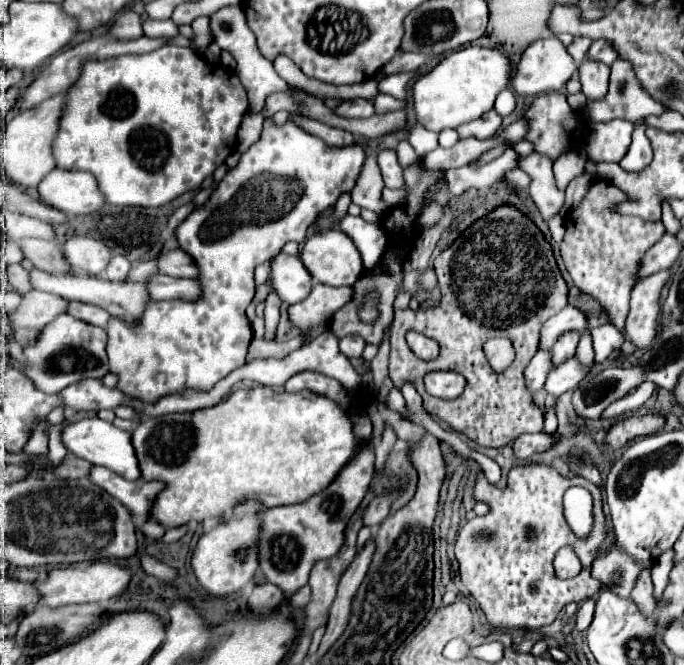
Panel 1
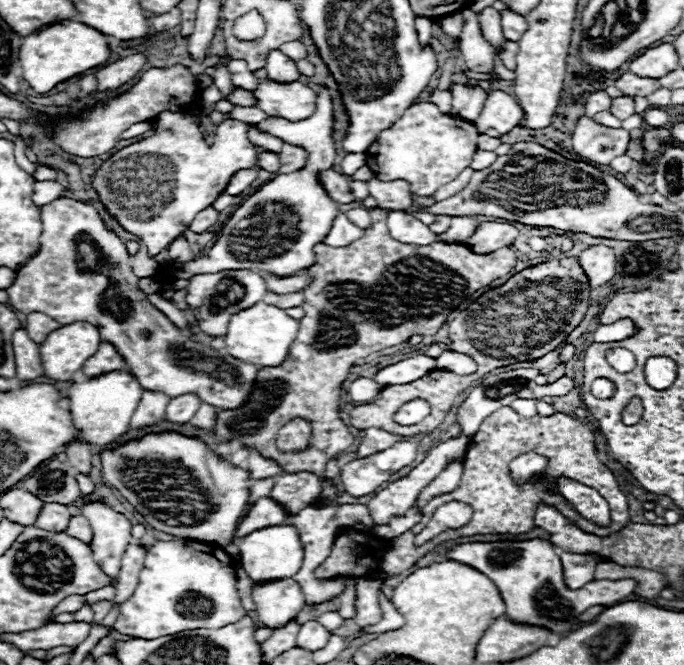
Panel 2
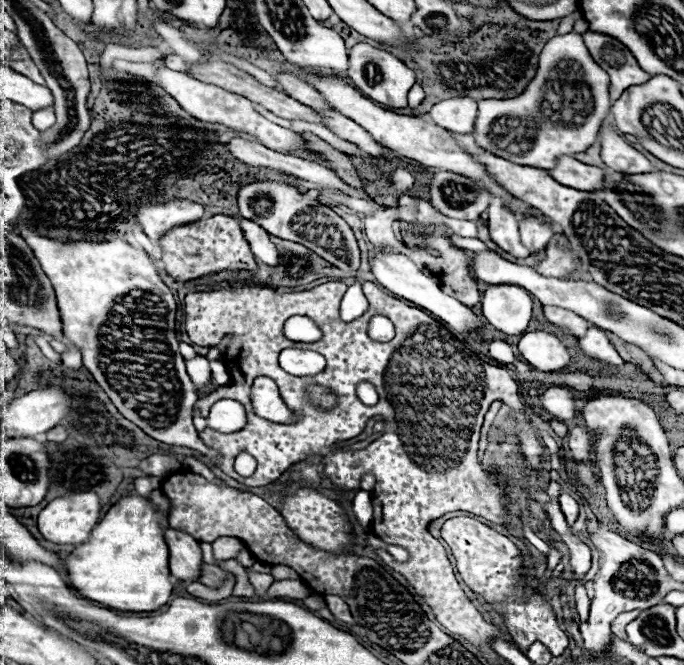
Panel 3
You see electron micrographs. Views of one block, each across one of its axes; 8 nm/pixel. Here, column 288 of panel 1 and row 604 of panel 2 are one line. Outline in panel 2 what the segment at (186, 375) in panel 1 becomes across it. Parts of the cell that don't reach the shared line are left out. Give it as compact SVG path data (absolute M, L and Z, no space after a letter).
M184 538L168 542L156 540L144 556L138 590L120 606L120 616L112 628L126 636L154 640L182 630L234 624L246 614L238 598L234 568L234 560L220 546Z

